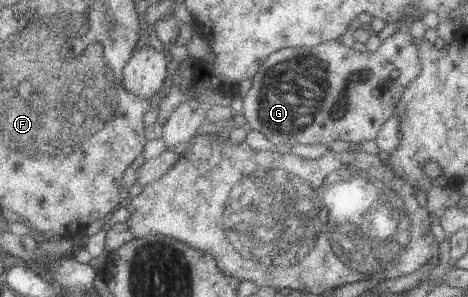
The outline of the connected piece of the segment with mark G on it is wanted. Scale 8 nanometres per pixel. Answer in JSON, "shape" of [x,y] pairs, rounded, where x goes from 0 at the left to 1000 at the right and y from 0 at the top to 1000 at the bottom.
{"shape":[[[870,57],[865,64],[853,64],[853,104],[840,108],[831,125],[816,135],[808,162],[797,172],[763,175],[750,158],[733,152],[726,138],[694,138],[694,145],[682,145],[673,155],[641,152],[639,158],[609,162],[596,178],[583,178],[560,229],[549,242],[541,266],[538,290],[534,293],[528,316],[517,333],[519,340],[519,387],[526,397],[528,414],[541,438],[553,441],[568,465],[579,468],[588,488],[703,488],[712,475],[737,475],[737,481],[771,481],[776,475],[799,471],[806,461],[806,448],[818,428],[818,418],[831,394],[844,384],[848,347],[857,333],[857,316],[865,306],[865,293],[895,253],[900,239],[900,212],[895,212],[895,192],[891,178],[891,158],[882,145],[882,128],[874,118],[874,84],[880,71],[874,71]]]}

